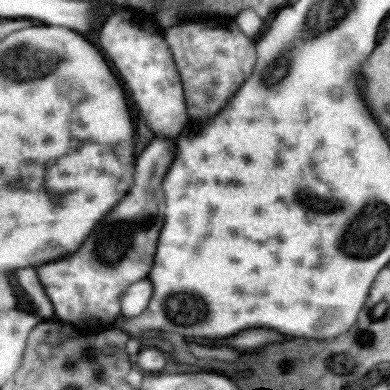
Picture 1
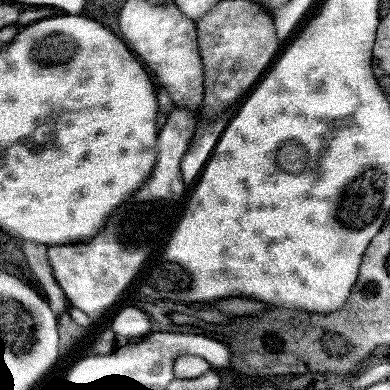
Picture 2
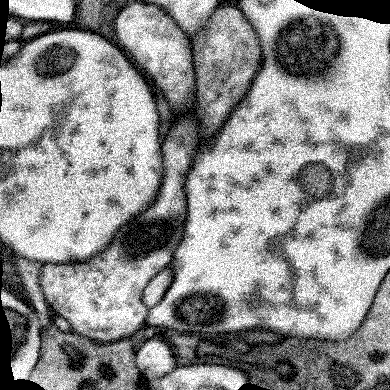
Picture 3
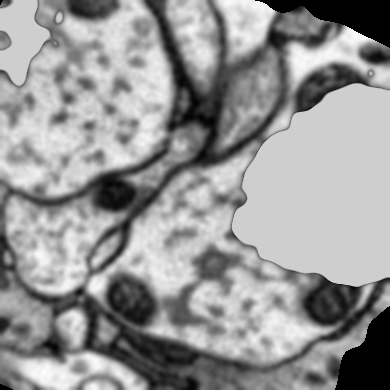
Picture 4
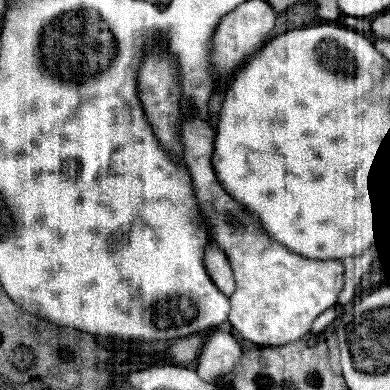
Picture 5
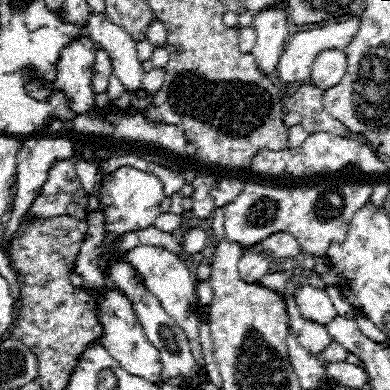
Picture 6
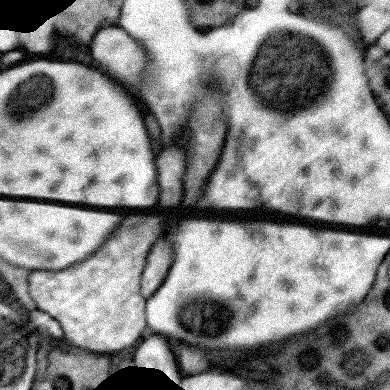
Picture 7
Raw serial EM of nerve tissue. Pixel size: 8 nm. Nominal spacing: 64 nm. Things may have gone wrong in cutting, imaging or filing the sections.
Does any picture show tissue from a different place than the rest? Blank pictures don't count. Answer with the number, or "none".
6

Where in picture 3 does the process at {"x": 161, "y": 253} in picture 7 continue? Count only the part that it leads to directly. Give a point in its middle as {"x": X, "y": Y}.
{"x": 153, "y": 295}

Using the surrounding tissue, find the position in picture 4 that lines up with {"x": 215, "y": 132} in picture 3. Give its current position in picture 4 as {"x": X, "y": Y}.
{"x": 224, "y": 148}

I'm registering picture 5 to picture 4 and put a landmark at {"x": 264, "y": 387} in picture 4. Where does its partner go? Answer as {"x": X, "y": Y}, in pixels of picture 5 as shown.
{"x": 14, "y": 330}

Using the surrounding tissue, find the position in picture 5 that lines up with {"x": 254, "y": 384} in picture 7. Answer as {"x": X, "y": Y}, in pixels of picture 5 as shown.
{"x": 121, "y": 378}

